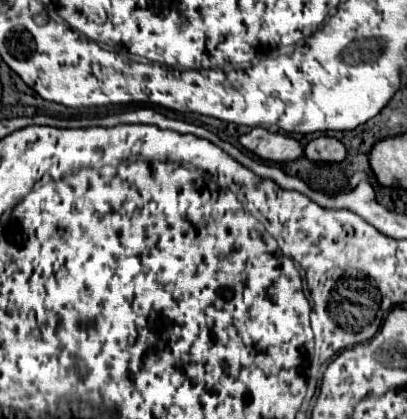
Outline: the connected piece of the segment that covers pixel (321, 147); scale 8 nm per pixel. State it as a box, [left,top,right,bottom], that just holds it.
[304,137,346,161]

